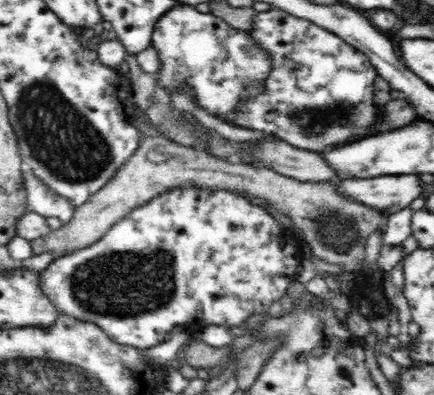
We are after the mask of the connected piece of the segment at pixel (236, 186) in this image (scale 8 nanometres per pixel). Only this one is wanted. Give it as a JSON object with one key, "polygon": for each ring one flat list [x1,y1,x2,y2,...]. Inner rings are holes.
{"polygon":[[146,119,138,128,139,146,135,152,115,171,113,178,100,188,94,195,86,200,85,204,73,209,72,220,69,224,63,224,59,230,51,229,47,236,41,236,37,240,29,241,32,253,40,255,45,252,63,255,71,254,75,250,87,248,90,244,100,240,111,230,111,226,119,223,127,217,129,212,135,208,147,204,151,199,159,196,162,192,175,187,201,187,211,189,227,189,229,191,247,191,250,196,265,199,273,207,279,210,283,215,287,215,293,221,292,230,296,232,297,237,303,244,309,246,312,250,312,256,317,257,327,263,340,264,345,267,345,271,354,274,360,274,362,269,361,262,365,258,365,244,371,233,376,232,378,226,382,224,385,218,381,212,365,204,349,200,345,194,336,191,334,181,325,182,303,182,294,178,283,176,278,172,268,169,265,166,255,166,232,160,227,160,213,156,201,148,186,147,175,143,164,137,155,128,155,125]]}

